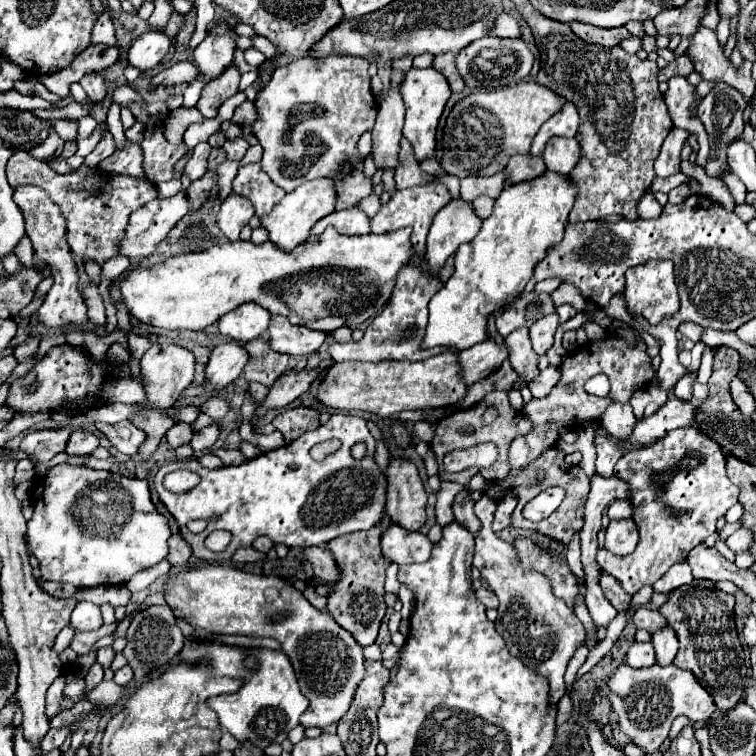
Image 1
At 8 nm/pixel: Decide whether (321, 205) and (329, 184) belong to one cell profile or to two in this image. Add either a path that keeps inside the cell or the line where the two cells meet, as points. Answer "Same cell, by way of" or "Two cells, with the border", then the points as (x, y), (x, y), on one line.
Same cell, by way of (326, 196)

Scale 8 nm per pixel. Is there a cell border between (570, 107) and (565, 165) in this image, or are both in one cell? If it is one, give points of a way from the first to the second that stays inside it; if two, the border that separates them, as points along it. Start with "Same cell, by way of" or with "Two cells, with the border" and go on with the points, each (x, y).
Two cells, with the border (541, 157), (544, 148), (546, 147), (546, 142), (548, 142), (550, 138), (556, 136), (563, 136), (568, 138), (575, 137)

